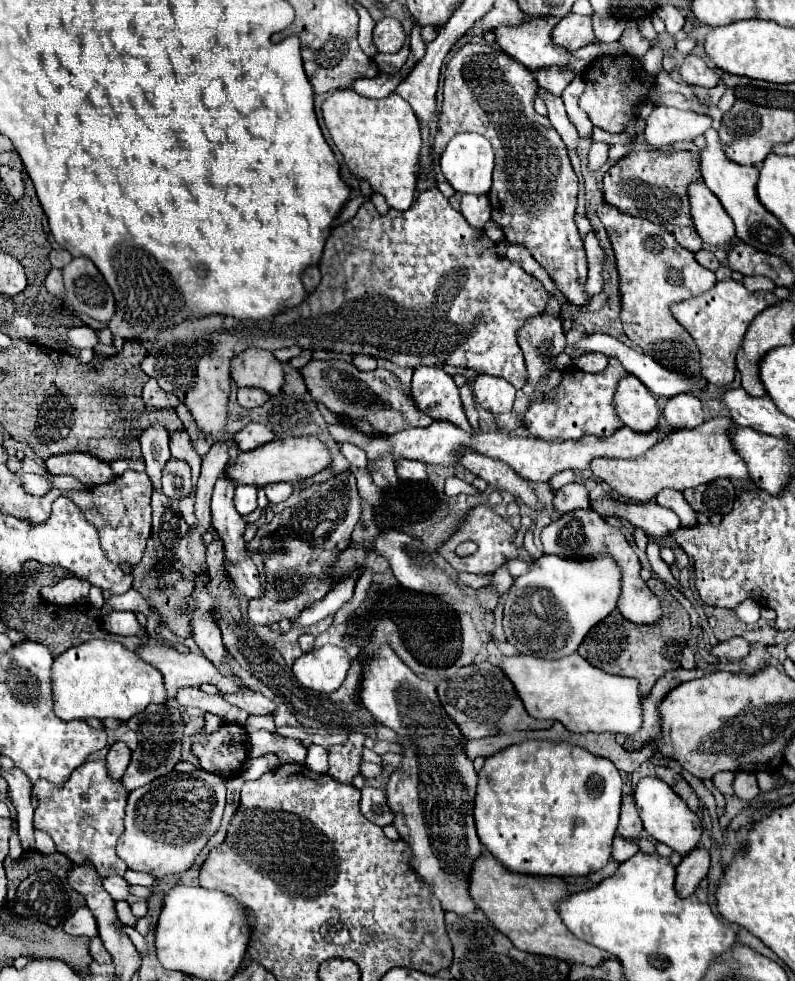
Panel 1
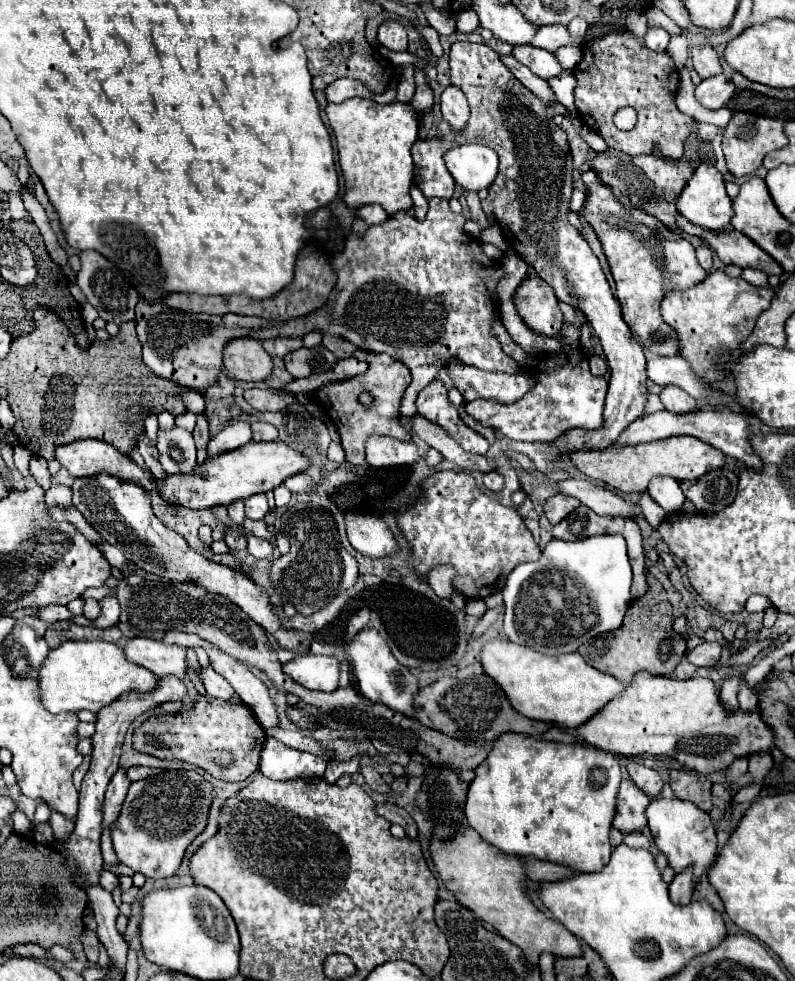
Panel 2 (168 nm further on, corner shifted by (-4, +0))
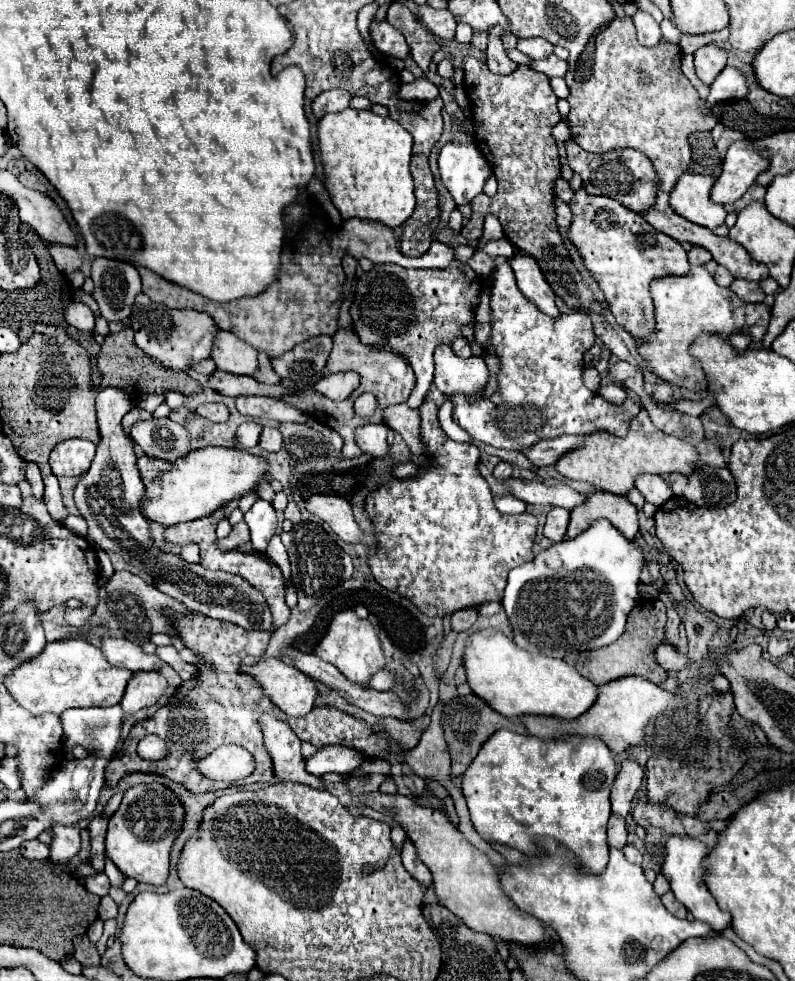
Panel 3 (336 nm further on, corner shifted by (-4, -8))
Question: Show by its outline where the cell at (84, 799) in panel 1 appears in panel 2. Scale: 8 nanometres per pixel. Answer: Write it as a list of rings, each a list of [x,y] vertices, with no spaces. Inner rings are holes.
[[[50,808],[48,824],[52,826],[52,832],[54,832],[56,840],[66,840],[74,830],[74,820],[70,820],[68,816],[60,816],[60,812],[56,812],[52,808]]]

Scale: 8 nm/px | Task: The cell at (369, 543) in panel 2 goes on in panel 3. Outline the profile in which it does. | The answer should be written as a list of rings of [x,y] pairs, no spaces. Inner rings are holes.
[[[314,494],[306,498],[306,508],[308,512],[316,514],[324,522],[330,524],[330,528],[344,540],[344,542],[360,542],[362,540],[362,530],[358,528],[352,508],[348,500],[342,496],[328,496],[328,494]]]

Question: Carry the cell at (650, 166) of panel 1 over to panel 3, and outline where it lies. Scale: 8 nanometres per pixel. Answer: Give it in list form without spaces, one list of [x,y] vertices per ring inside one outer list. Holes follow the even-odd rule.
[[[566,140],[566,158],[568,166],[582,178],[584,190],[590,194],[602,194],[618,200],[626,208],[634,212],[646,212],[652,206],[652,200],[656,200],[656,172],[650,164],[650,160],[632,148],[624,150],[612,150],[612,152],[602,152],[602,154],[588,154],[584,152],[574,140]]]

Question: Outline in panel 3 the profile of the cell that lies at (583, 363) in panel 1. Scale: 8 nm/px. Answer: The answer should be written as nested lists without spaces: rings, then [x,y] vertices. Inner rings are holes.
[[[588,366],[588,368],[584,370],[584,374],[582,374],[582,380],[584,380],[584,384],[586,384],[588,390],[598,392],[598,388],[600,388],[600,374],[598,374],[596,368]]]

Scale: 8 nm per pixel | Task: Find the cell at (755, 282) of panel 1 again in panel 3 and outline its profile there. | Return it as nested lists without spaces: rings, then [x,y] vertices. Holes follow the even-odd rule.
[[[734,280],[734,282],[730,284],[730,288],[732,288],[732,292],[734,292],[740,300],[744,300],[744,302],[762,302],[764,296],[766,296],[766,294],[760,290],[758,282],[752,282],[752,280]]]

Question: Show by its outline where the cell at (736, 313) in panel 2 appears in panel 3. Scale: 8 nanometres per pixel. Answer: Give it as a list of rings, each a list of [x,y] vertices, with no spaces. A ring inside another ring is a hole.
[[[690,266],[686,276],[666,276],[658,280],[654,278],[650,282],[650,294],[654,300],[656,328],[648,342],[636,340],[638,352],[646,360],[648,370],[658,378],[692,392],[706,390],[706,378],[702,374],[700,362],[688,352],[696,336],[720,334],[728,338],[732,332],[744,330],[752,336],[754,342],[760,342],[768,328],[770,308],[766,304],[746,304],[738,300],[738,296],[730,288],[720,288],[714,282],[712,274],[702,266]]]

